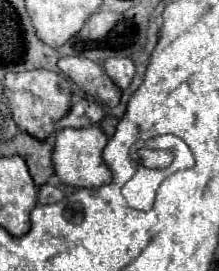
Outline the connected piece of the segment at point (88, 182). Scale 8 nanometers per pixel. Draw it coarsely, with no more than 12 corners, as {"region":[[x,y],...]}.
{"region":[[100,126],[56,134],[62,184],[100,188],[112,180]]}

